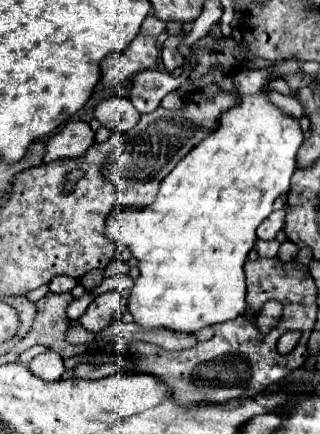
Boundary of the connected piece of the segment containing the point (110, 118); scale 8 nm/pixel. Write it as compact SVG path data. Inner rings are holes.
M112 96L108 100L102 100L96 106L94 116L110 132L128 132L140 120L140 114L132 106L132 102L128 98L124 98L124 96Z

